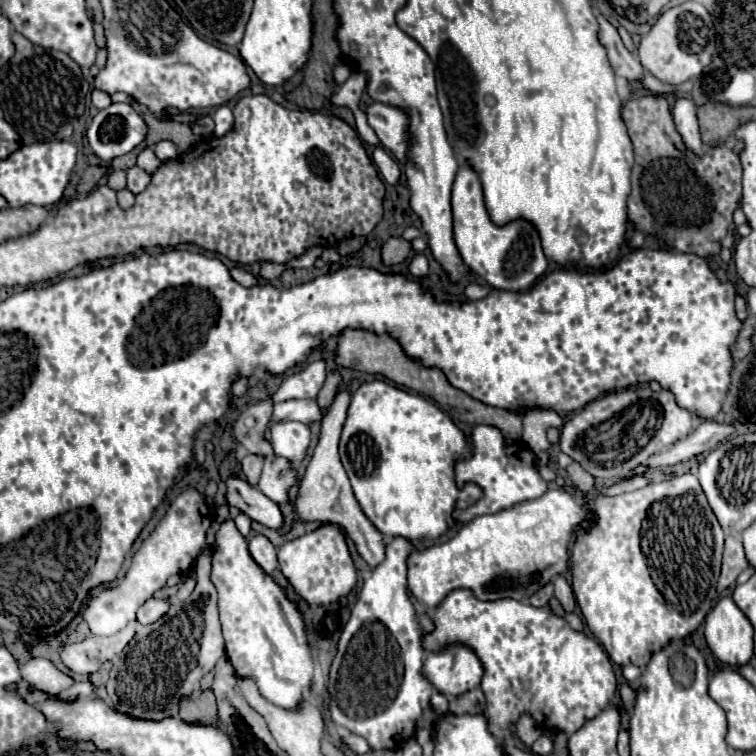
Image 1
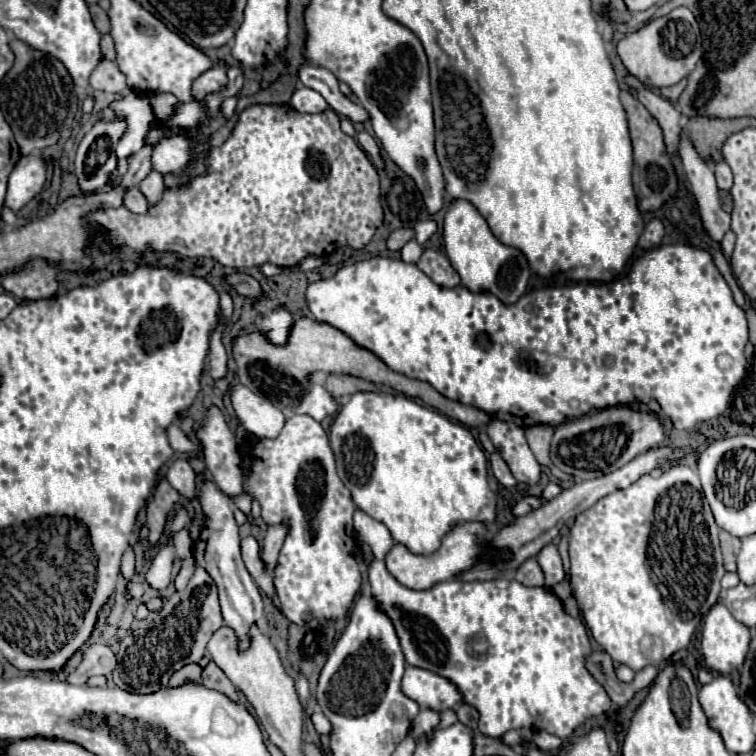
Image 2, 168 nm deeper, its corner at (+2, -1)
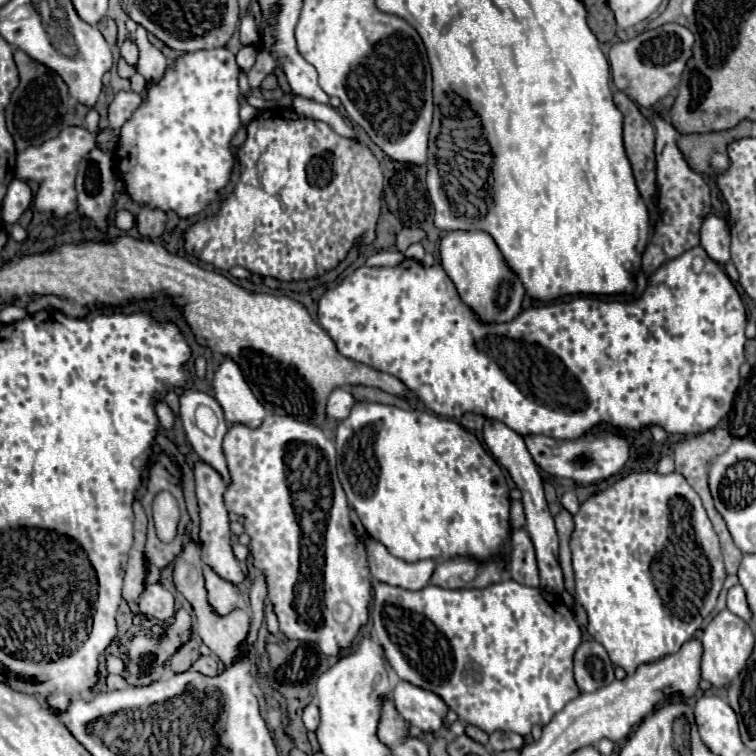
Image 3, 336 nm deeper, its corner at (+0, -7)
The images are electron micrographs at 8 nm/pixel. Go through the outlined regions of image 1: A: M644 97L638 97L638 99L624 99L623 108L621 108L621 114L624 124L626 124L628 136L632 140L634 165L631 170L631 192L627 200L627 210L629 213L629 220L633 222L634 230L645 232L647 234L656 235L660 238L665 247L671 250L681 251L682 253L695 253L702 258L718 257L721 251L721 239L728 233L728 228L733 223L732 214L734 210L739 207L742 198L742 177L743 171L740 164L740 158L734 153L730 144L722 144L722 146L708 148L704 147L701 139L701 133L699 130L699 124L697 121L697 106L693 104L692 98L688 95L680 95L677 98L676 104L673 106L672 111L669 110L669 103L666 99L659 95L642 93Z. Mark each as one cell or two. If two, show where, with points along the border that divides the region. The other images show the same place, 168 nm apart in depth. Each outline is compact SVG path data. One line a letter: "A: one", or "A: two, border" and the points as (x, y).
A: two, border (671, 111), (676, 132), (683, 144), (697, 156), (702, 156), (706, 149)

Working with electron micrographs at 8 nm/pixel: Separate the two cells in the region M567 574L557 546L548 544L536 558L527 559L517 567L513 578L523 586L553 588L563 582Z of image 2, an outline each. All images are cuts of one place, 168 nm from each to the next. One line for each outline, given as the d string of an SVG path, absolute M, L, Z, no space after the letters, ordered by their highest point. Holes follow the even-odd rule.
M548 544L537 554L536 559L545 576L545 587L553 588L565 580L568 572L563 567L557 546Z
M536 558L527 559L513 572L513 578L523 586L545 587L545 576Z

